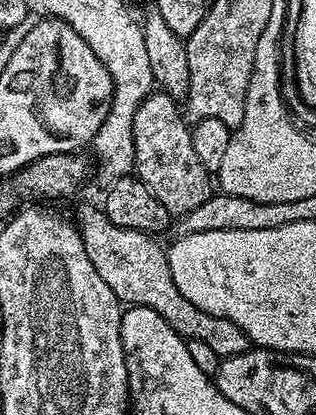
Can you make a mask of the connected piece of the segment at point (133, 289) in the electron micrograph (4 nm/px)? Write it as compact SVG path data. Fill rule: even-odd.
M100 206L79 208L75 222L83 241L83 249L87 257L91 257L91 265L95 265L95 273L107 281L111 293L115 293L122 305L155 309L155 313L159 313L159 317L163 317L182 339L198 339L203 346L210 347L217 357L241 355L250 350L247 333L243 333L239 325L229 319L217 319L214 315L203 313L203 309L191 305L191 301L187 301L187 297L175 289L166 248L161 248L154 236L115 225Z

